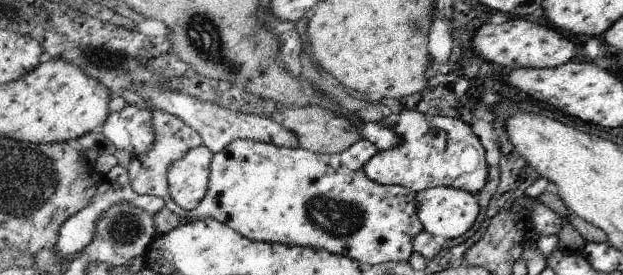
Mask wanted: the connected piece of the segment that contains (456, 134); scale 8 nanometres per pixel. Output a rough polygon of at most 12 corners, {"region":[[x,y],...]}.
{"region":[[405,110],[380,123],[401,143],[369,159],[372,181],[485,187],[467,123]]}

